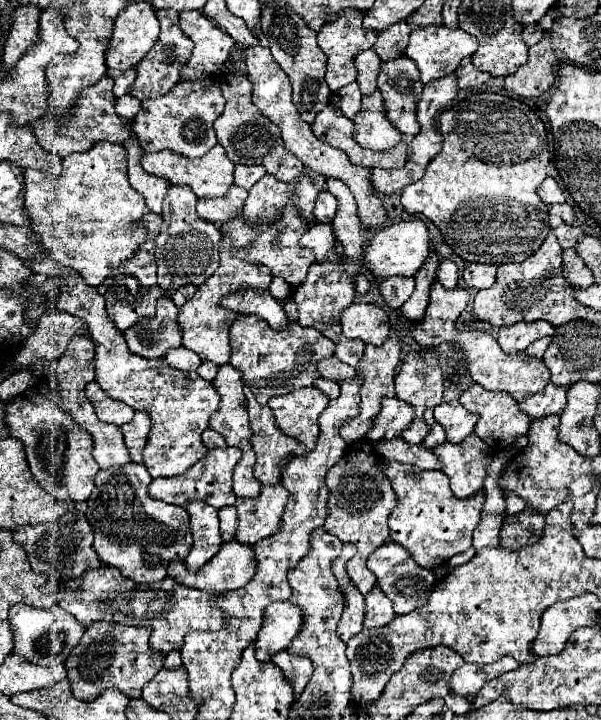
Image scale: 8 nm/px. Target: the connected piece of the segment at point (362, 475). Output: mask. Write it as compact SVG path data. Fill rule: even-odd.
M359 439L347 447L341 461L327 471L325 483L329 487L325 527L341 537L341 541L353 543L357 547L357 555L351 557L345 567L353 585L357 585L357 589L367 595L377 585L377 577L367 569L365 561L377 547L389 541L387 517L393 511L397 497L391 489L389 477L383 473L381 457L375 453L371 441L367 439Z

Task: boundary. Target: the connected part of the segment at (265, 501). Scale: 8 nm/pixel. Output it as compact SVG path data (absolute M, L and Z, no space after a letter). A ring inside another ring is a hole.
M283 483L261 485L261 495L257 499L239 499L235 503L239 515L237 541L255 545L257 541L277 533L281 529L281 517L287 501L289 493Z

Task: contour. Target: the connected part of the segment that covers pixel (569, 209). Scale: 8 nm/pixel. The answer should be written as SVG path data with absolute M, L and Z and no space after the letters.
M569 203L553 205L553 207L551 207L551 213L553 213L553 215L559 215L565 223L573 223L573 221L575 221L575 209L573 209L573 205L569 205Z

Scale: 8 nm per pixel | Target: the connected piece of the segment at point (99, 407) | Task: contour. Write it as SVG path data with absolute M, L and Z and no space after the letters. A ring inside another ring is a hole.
M91 381L85 389L87 397L93 399L93 405L95 405L95 411L97 411L97 417L105 423L113 423L113 425L125 425L133 419L135 411L125 405L123 401L117 401L113 397L109 397L99 385L97 381Z

